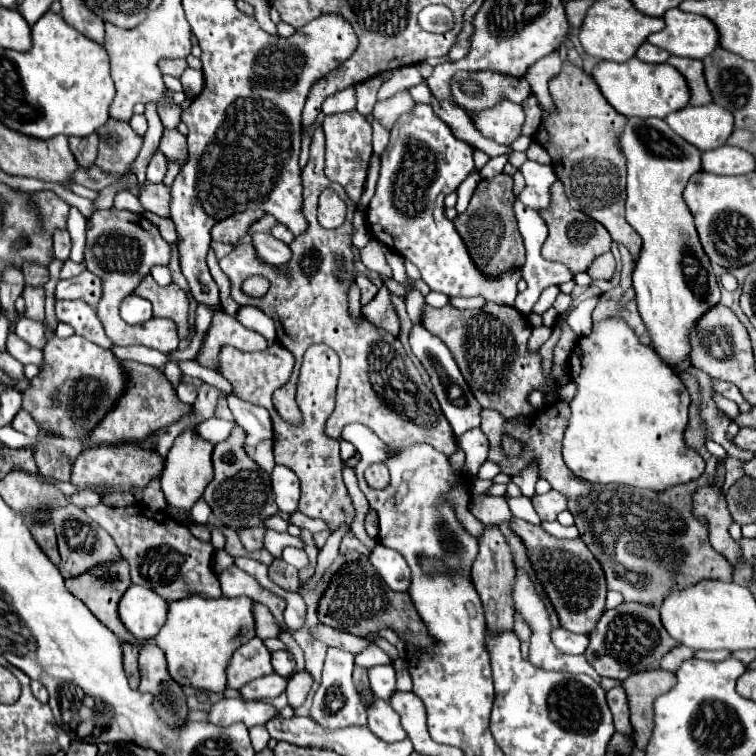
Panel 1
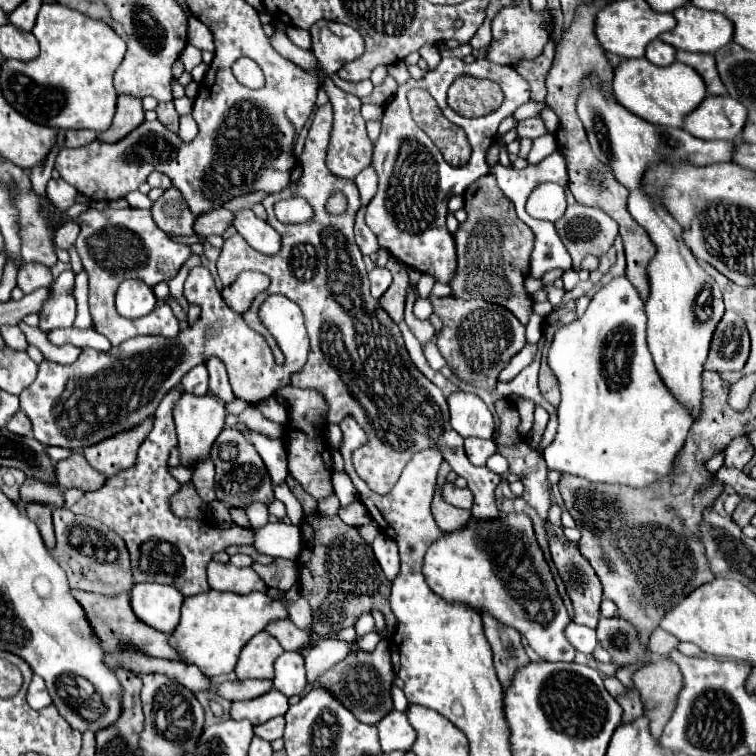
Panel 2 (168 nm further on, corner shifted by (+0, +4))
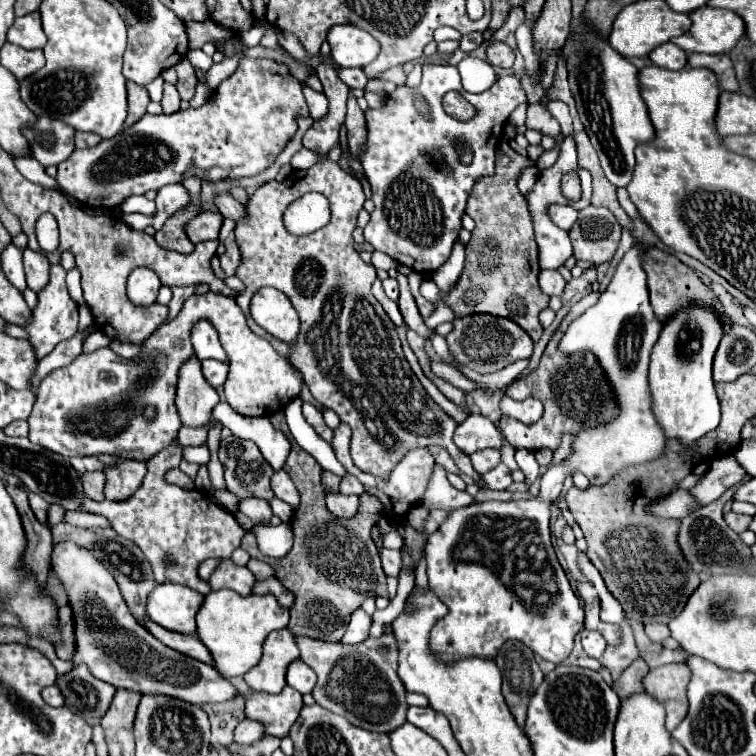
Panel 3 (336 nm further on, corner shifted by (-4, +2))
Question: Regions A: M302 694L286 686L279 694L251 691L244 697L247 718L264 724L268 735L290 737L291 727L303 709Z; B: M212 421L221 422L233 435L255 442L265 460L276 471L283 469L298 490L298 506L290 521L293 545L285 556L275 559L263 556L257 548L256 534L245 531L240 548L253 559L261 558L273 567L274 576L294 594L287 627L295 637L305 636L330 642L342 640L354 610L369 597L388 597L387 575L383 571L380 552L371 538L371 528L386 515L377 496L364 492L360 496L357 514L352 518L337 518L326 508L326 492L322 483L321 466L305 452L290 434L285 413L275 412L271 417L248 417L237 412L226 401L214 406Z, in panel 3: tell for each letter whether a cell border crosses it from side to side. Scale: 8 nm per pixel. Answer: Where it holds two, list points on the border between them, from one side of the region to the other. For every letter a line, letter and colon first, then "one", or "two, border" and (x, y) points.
A: one
B: two, border (270, 417), (271, 422), (283, 432), (289, 441), (289, 453), (282, 468)

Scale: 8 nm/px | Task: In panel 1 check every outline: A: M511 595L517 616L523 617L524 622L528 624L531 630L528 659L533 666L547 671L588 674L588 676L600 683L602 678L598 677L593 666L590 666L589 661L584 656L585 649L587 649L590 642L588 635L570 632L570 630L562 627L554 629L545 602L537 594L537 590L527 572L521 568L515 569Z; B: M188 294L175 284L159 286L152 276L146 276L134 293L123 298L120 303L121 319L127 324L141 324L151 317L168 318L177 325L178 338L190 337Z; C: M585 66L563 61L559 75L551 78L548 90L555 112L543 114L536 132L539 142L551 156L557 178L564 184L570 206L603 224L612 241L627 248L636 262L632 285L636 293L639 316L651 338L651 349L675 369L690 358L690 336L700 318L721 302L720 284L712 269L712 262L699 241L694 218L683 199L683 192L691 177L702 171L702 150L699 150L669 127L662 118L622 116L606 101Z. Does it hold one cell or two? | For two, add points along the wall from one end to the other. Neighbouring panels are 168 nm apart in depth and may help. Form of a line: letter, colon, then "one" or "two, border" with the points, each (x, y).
A: two, border (553, 628), (550, 633), (550, 640), (562, 652), (583, 655)
B: two, border (134, 293), (143, 297), (149, 303), (153, 315)
C: two, border (627, 118), (617, 134), (616, 144), (624, 158), (625, 219), (641, 239), (636, 262)

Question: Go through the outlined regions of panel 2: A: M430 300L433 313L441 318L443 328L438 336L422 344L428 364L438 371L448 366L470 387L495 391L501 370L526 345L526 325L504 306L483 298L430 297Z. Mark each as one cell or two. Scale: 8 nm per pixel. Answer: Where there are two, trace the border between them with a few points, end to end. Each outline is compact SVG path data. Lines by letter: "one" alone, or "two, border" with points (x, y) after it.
A: two, border (435, 338), (436, 345), (448, 365)

